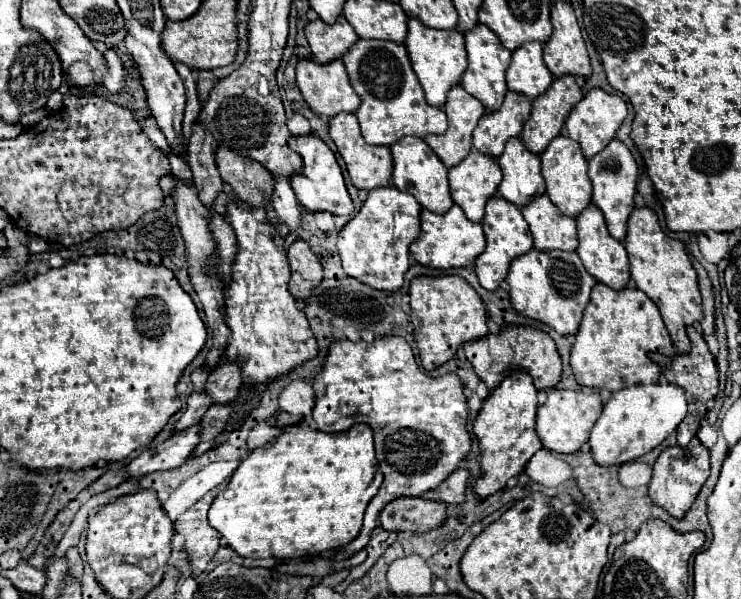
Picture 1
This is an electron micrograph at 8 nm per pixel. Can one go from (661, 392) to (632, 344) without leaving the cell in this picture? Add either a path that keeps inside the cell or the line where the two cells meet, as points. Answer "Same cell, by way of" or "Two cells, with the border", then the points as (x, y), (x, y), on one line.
Two cells, with the border (612, 393), (620, 392), (622, 389), (632, 388), (634, 387), (634, 385), (656, 384), (659, 383), (662, 379)

